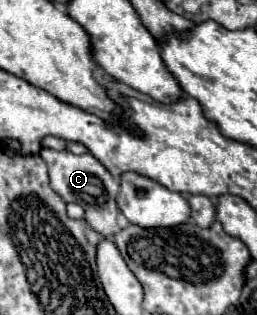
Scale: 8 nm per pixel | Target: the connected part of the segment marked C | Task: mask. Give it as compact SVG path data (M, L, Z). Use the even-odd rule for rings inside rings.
M42 148L40 156L46 160L48 164L48 176L50 176L50 186L52 190L64 200L64 202L76 202L82 204L86 210L86 222L104 238L110 238L116 234L118 224L116 224L116 216L118 216L118 208L116 208L116 194L120 190L120 180L114 178L112 174L108 174L108 170L104 170L102 162L98 162L90 152L86 154L72 154L68 150L50 150L50 148Z

